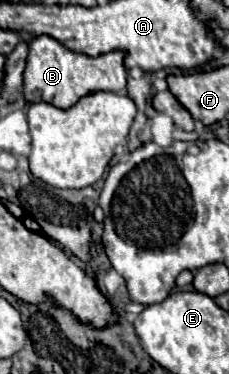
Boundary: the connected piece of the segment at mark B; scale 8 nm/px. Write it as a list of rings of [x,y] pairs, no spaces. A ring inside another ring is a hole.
[[[49,35],[35,37],[29,45],[27,69],[23,73],[25,81],[25,99],[29,103],[47,101],[59,109],[69,109],[83,95],[95,91],[113,91],[119,95],[127,93],[127,67],[125,67],[125,51],[109,51],[97,57],[89,57],[85,53],[77,53],[67,49],[63,43]]]

